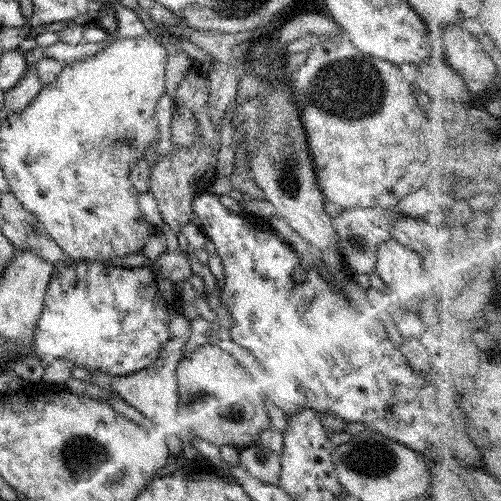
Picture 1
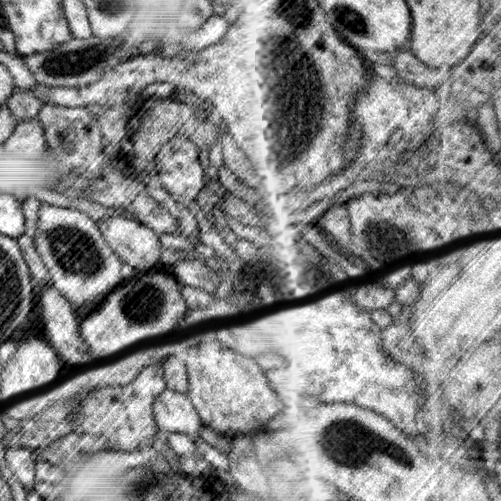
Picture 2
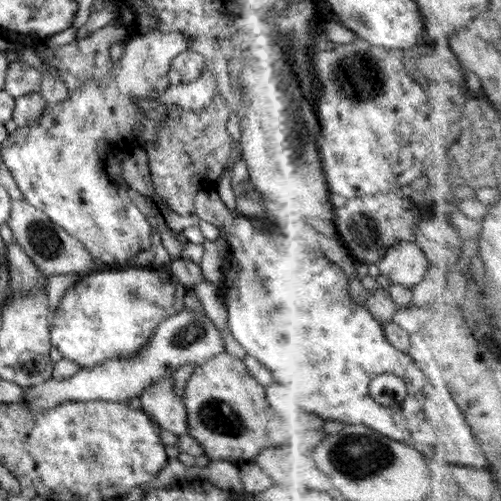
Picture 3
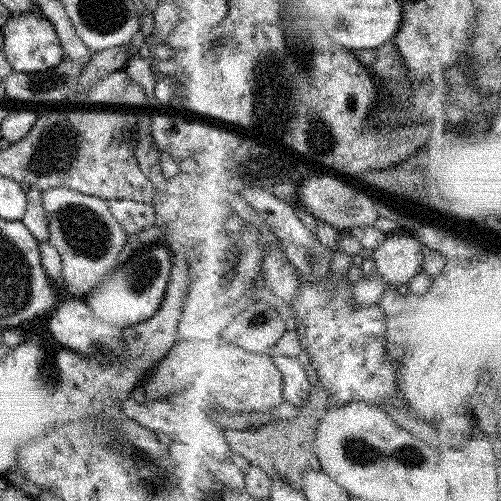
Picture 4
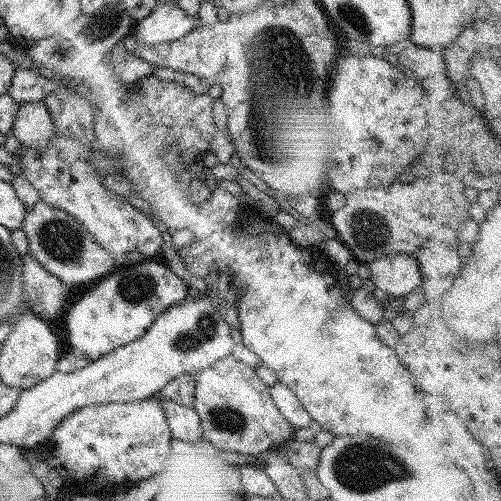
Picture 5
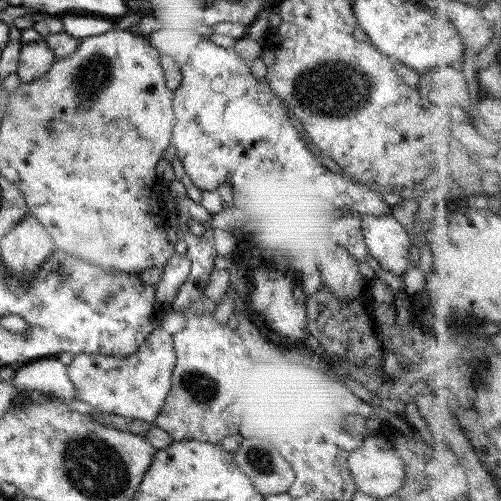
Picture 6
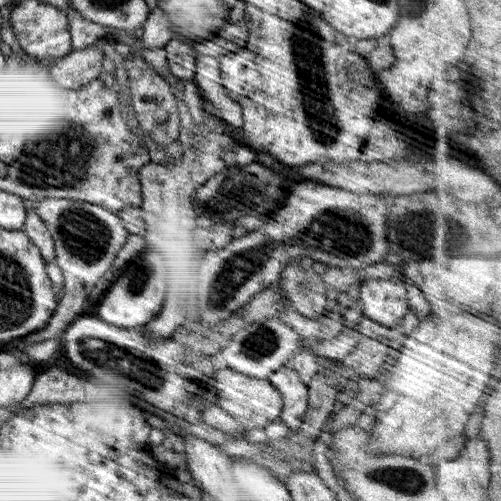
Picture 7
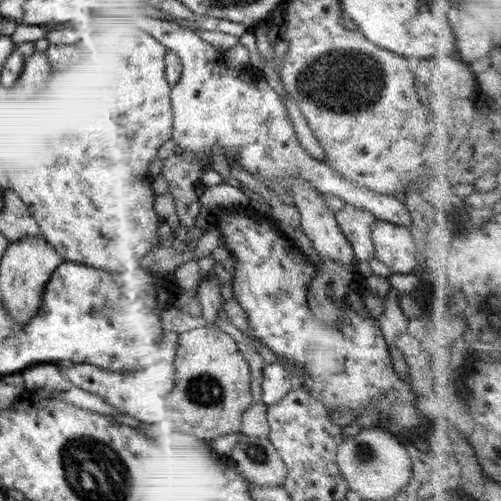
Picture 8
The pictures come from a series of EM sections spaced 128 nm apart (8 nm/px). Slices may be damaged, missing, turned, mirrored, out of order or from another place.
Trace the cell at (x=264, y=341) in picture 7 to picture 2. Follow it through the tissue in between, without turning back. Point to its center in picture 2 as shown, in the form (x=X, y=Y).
(x=238, y=337)

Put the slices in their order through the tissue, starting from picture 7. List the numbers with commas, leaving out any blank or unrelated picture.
7, 4, 2, 5, 3, 1, 8, 6

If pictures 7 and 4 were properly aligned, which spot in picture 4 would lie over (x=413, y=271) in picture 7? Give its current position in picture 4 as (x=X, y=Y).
(x=422, y=232)

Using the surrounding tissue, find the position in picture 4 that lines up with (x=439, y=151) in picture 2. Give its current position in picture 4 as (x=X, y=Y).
(x=432, y=157)

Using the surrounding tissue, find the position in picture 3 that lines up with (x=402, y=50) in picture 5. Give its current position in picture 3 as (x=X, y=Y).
(x=406, y=49)

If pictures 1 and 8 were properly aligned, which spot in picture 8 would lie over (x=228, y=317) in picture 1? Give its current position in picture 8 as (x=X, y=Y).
(x=232, y=308)

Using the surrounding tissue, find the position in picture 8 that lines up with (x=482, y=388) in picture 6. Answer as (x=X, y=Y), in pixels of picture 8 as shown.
(x=481, y=382)

